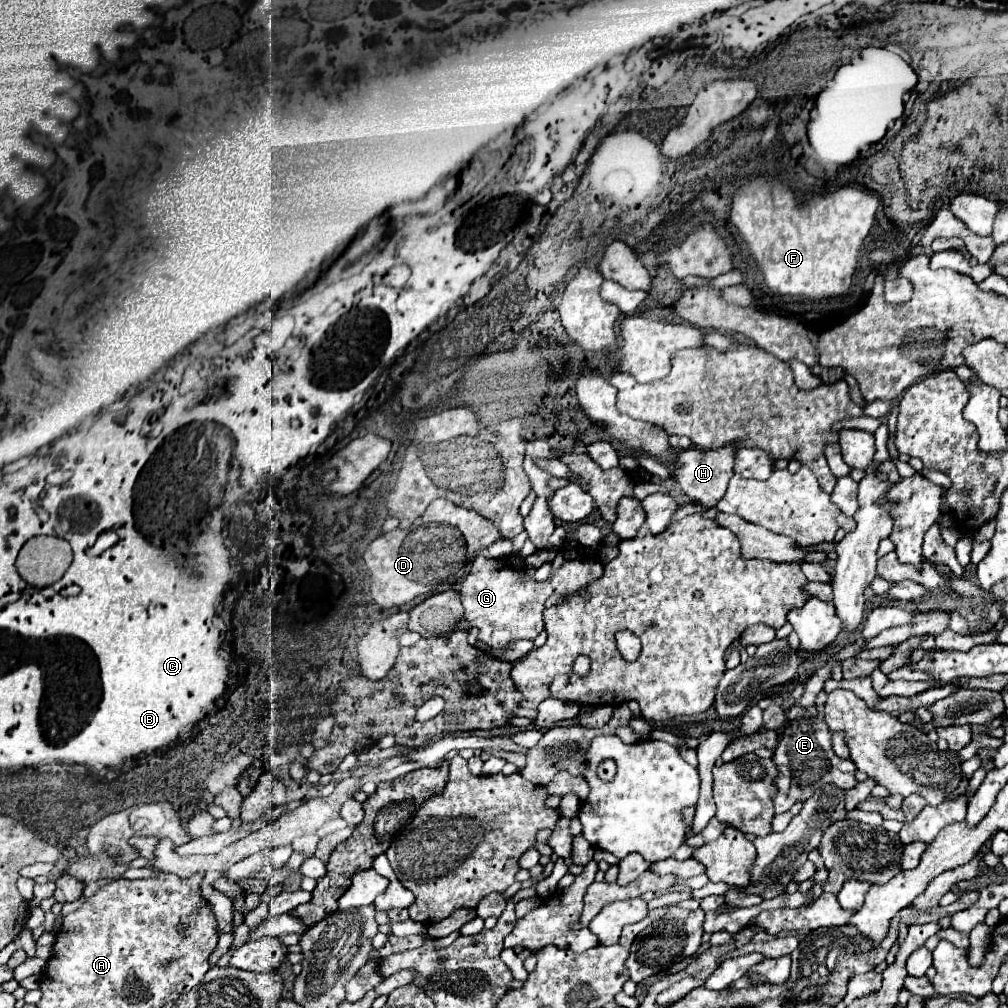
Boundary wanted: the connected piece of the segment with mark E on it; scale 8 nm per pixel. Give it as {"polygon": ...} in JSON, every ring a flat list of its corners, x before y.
{"polygon":[[821,691,815,699,815,707,817,707,815,717,811,717,809,711,799,703,791,705,785,711,787,713,785,731,781,731,779,747,775,749,775,755,773,755,773,761,775,761,777,771,779,771,779,775,775,779,777,793,773,795,775,813,785,813,797,801,807,801,819,787,823,787,827,783,833,783,835,787,841,787,841,789,853,789,857,785,855,763,839,759,833,751,831,731,827,729,823,715,821,715,821,707,825,705,825,695,827,693]]}

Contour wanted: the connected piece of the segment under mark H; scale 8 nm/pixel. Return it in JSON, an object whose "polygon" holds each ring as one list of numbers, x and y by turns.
{"polygon":[[729,443,723,449,715,451,703,451,703,449,685,449,675,455,675,459,669,463,669,467,677,467,673,471,673,477,679,481,681,489,697,503,705,507,715,507,717,501,725,495,727,483,733,477,733,459,735,459,735,443]]}

